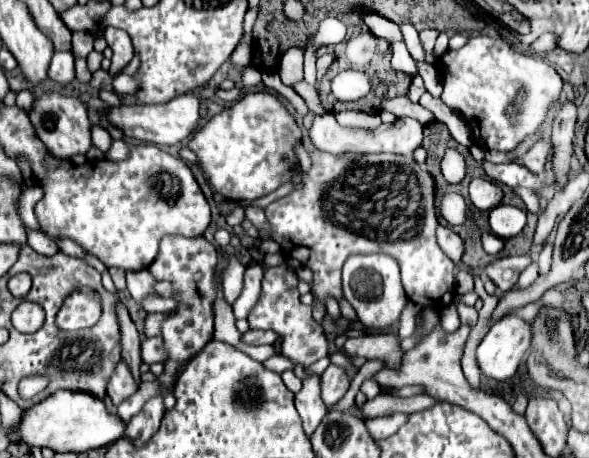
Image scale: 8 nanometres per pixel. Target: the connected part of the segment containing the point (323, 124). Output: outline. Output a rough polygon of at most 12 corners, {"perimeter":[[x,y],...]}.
{"perimeter":[[334,114],[314,116],[314,148],[410,156],[422,124],[402,116],[376,130],[342,128]]}

